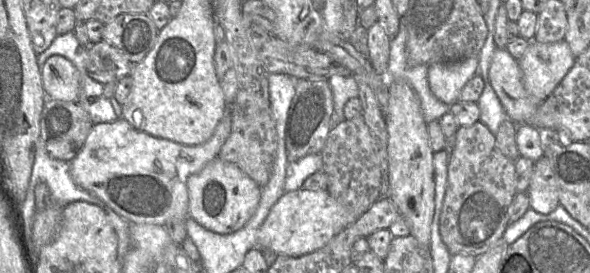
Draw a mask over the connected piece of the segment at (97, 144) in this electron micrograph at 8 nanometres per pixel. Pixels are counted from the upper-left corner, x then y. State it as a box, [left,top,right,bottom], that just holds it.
[71,106,231,226]

